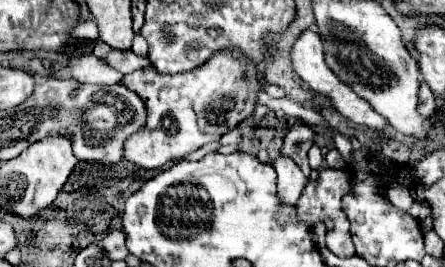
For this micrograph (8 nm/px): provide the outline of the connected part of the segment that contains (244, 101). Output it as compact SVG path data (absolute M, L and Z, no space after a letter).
M220 50L212 54L206 66L198 66L198 70L170 76L158 74L154 66L148 66L146 70L126 74L120 84L142 98L148 114L146 126L126 140L124 160L154 170L166 162L180 160L204 144L220 140L222 134L250 118L262 88L262 78L258 78L258 72L250 66L250 58L240 50Z

